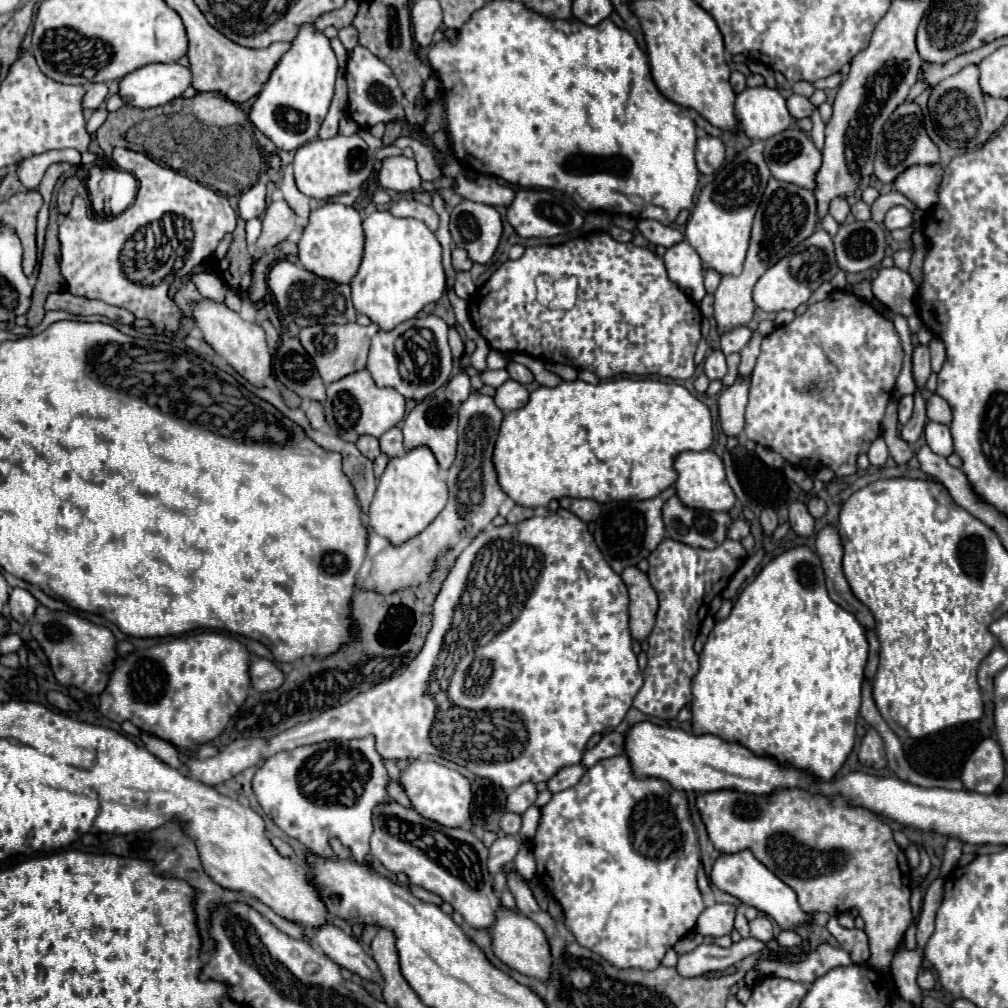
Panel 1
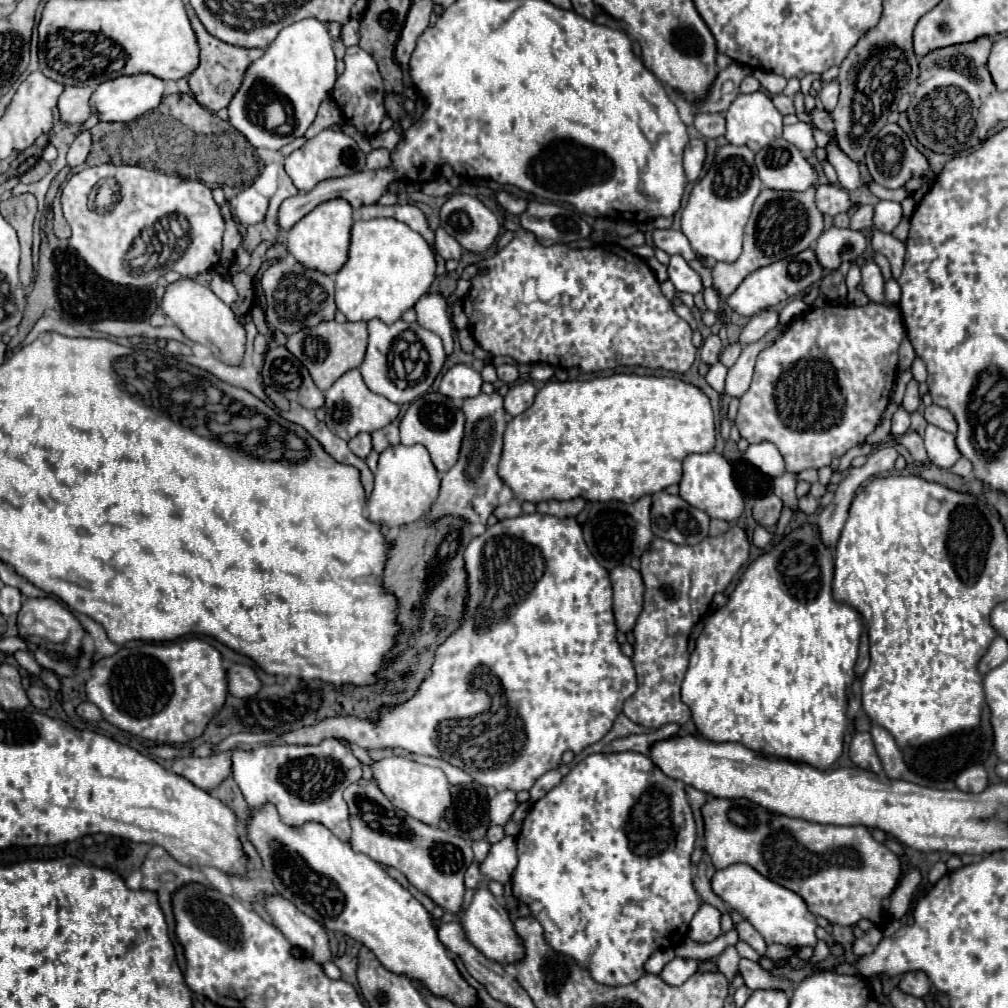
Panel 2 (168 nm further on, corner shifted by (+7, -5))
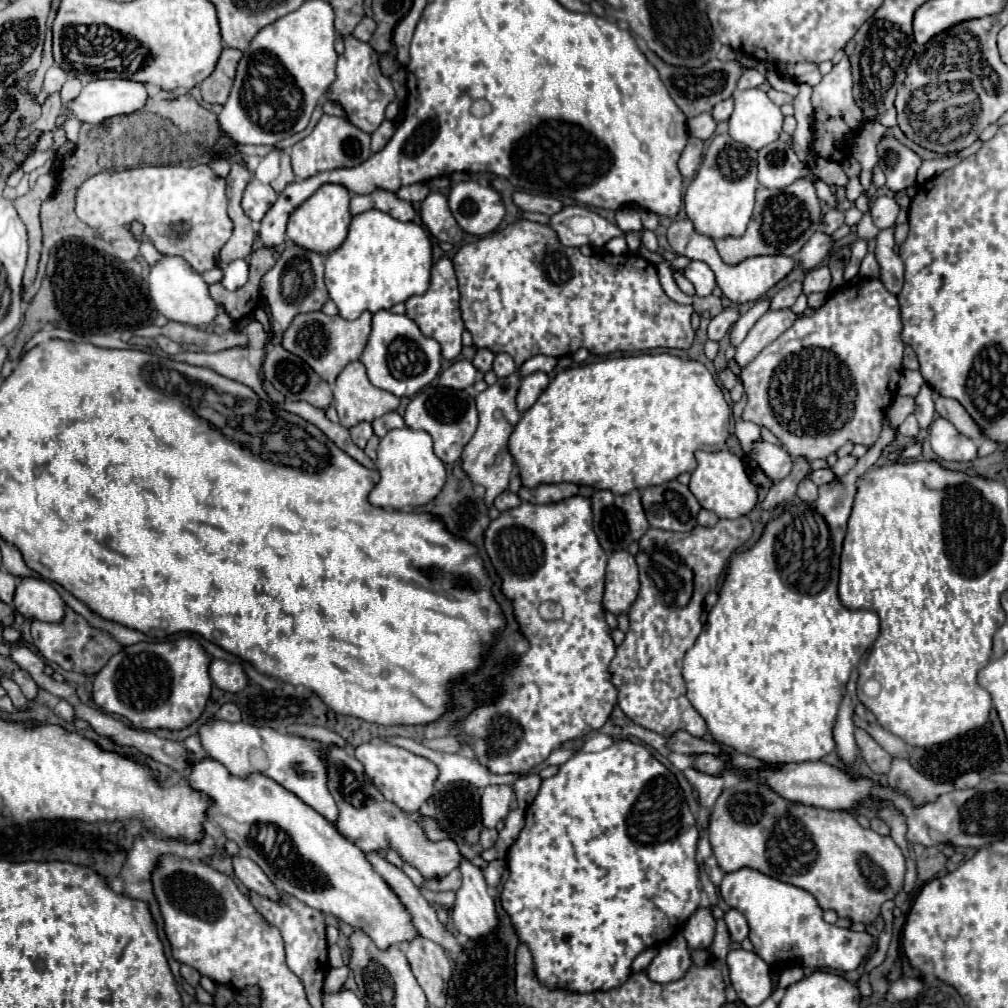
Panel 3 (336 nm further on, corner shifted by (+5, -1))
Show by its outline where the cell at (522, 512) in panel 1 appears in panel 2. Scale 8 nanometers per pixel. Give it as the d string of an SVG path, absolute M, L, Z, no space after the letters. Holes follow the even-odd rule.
M513 498L511 502L497 506L493 514L495 514L499 520L505 520L505 518L513 518L513 516L519 516L519 514L521 514L521 500L519 500L519 498Z

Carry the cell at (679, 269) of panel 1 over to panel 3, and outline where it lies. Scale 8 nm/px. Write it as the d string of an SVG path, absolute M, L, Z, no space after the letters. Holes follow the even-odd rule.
M691 262L683 270L683 274L695 286L697 296L709 296L711 290L715 288L715 276L713 276L711 268L705 262Z

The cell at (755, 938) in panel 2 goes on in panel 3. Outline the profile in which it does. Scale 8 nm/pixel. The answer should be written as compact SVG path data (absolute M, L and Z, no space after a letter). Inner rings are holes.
M729 910L725 914L725 922L727 922L727 928L731 932L731 940L733 942L743 942L747 936L749 936L749 924L747 924L747 918L737 912L737 910Z

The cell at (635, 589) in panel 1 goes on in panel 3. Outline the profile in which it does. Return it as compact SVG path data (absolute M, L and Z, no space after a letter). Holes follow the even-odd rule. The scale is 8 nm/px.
M621 550L609 558L607 564L607 584L605 584L605 610L613 612L615 616L627 614L631 604L637 600L639 594L639 570L635 558Z

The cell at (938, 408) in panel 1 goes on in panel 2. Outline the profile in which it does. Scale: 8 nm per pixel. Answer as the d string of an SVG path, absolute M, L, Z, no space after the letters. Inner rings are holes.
M931 404L931 406L925 408L925 420L927 420L929 424L939 426L939 428L945 430L945 432L951 432L951 434L957 432L957 422L955 422L953 414L951 414L947 408L941 408L941 406L937 406L937 404Z

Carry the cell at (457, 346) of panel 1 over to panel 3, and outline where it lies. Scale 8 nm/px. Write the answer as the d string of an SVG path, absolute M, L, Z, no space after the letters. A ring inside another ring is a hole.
M441 258L431 268L431 284L429 290L421 296L411 296L407 302L407 316L421 328L425 336L435 338L441 344L443 358L453 360L461 352L461 334L463 334L463 320L459 312L459 288L453 270L453 262L449 258Z

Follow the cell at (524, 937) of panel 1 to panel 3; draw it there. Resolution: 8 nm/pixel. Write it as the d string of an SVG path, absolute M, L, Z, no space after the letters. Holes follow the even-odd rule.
M469 860L461 862L459 868L463 874L463 884L457 890L451 918L459 934L475 940L475 936L495 932L495 928L499 928L499 916L495 910L495 900L487 892L487 882L481 868Z

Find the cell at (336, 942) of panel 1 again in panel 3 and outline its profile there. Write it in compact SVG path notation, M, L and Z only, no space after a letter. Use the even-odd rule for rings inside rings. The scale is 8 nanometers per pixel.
M235 856L233 858L233 866L235 866L235 874L237 878L255 894L263 896L263 898L269 898L269 900L275 900L275 902L281 902L283 896L281 892L275 888L275 884L265 876L265 872L253 862L249 860L247 856Z

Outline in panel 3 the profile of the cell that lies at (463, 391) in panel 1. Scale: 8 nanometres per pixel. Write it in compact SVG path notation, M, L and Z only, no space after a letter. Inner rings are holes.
M457 360L447 370L441 372L439 384L455 390L463 390L467 386L473 386L475 382L483 380L483 372L477 370L469 360Z

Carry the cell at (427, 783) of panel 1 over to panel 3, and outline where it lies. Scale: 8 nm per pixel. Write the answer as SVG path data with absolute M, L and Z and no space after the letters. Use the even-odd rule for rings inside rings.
M361 744L355 748L355 758L365 766L365 774L383 792L383 796L409 814L419 812L435 792L433 788L439 776L439 768L435 768L435 764L423 756L415 756L393 744Z

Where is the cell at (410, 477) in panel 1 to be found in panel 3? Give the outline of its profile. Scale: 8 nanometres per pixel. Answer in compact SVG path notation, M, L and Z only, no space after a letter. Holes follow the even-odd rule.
M405 426L387 432L387 436L381 438L379 442L375 466L381 474L381 480L371 490L369 502L377 508L391 508L391 510L401 510L405 506L419 508L431 502L445 484L445 464L433 454L431 436L423 430L411 430Z

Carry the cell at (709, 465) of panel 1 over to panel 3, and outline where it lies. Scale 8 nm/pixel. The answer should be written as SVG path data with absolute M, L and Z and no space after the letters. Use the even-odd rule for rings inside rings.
M697 450L695 460L697 468L691 472L689 488L705 510L715 512L719 518L739 518L753 510L753 506L757 504L757 490L747 478L743 462L735 454L731 454L729 450L719 452Z

